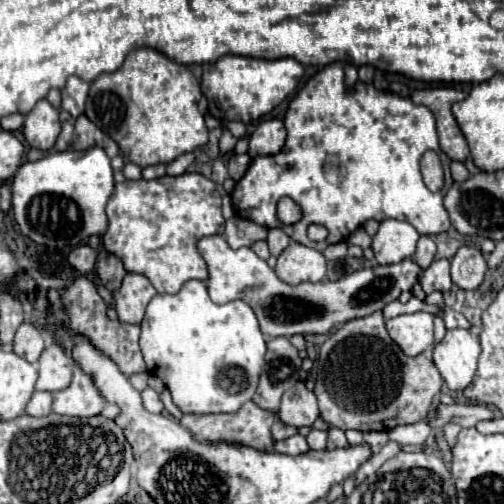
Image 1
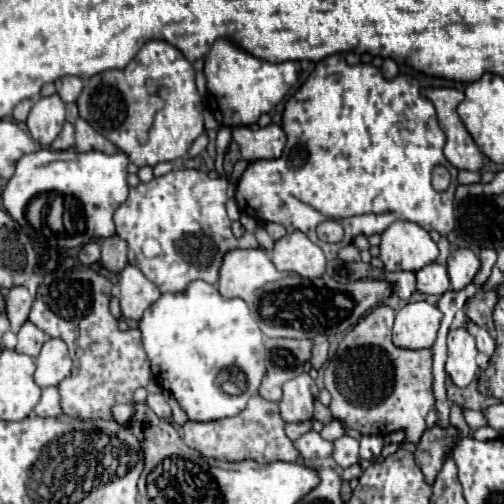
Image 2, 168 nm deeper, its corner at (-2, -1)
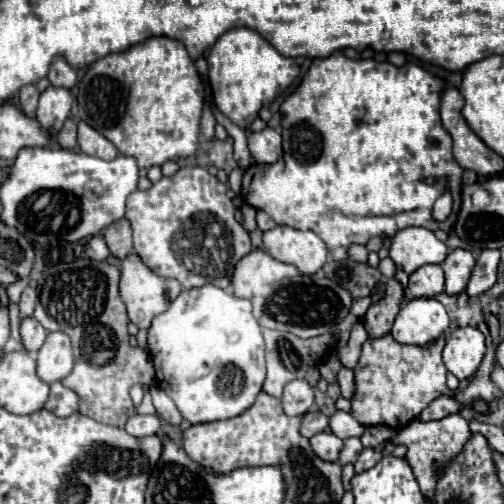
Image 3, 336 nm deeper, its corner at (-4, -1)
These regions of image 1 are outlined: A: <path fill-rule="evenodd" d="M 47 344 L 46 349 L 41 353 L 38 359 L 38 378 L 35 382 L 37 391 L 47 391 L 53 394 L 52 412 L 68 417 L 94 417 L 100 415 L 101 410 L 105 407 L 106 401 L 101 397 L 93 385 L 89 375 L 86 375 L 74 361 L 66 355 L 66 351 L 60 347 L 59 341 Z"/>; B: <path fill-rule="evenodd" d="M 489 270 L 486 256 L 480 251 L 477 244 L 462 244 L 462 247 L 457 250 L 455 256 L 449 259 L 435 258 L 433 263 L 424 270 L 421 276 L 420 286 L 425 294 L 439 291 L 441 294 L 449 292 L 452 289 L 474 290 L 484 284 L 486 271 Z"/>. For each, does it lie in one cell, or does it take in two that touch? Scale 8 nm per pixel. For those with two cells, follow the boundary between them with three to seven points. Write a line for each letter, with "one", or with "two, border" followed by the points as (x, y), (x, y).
A: two, border (75, 365), (68, 385), (53, 394)
B: two, border (450, 260), (450, 279), (455, 287)

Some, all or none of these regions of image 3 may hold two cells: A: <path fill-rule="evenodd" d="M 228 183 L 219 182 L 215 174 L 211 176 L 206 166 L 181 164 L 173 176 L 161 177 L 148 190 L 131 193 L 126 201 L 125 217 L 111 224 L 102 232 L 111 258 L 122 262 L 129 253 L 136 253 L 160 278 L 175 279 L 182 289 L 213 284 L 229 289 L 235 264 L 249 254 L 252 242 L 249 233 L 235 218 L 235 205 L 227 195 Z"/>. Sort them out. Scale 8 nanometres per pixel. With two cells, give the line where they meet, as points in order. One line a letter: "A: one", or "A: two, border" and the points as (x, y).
A: two, border (125, 217), (131, 228), (134, 252)

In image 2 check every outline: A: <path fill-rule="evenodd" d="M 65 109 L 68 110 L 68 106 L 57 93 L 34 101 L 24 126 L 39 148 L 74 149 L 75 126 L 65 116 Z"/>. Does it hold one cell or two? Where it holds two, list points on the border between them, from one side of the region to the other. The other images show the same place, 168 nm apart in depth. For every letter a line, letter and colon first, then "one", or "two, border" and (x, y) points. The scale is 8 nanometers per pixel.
A: two, border (68, 119), (58, 133), (49, 147)

